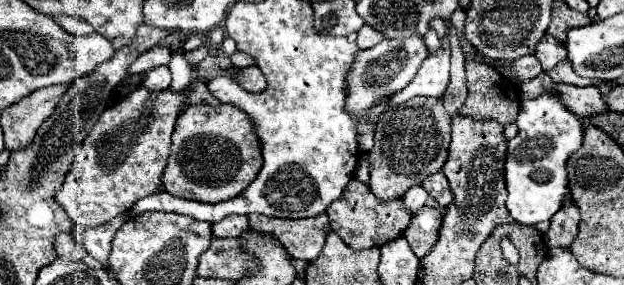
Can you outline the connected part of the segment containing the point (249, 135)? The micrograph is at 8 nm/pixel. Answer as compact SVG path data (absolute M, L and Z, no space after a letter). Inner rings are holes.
M192 105L176 121L172 133L172 155L164 169L164 189L180 199L192 199L202 203L218 203L240 195L250 181L258 175L262 167L262 145L254 131L252 119L236 105L218 105L218 109L208 109L208 105Z

